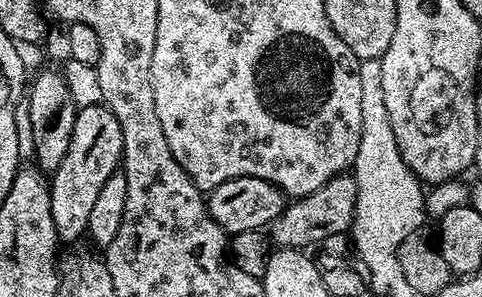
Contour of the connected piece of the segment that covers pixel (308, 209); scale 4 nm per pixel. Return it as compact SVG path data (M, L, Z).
M355 174L335 175L330 181L326 181L326 185L322 185L322 189L293 198L285 206L284 212L274 220L270 228L271 242L277 248L312 249L326 241L326 237L343 235L351 228L357 201L358 185Z

